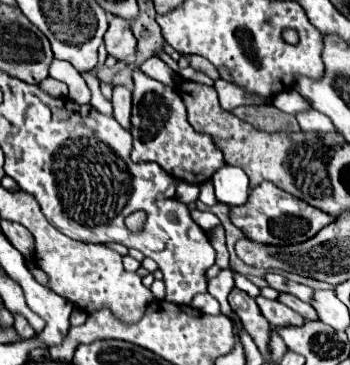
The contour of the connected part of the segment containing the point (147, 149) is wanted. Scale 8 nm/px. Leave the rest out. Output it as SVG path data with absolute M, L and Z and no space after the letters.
M134 71L132 97L132 137L134 161L156 161L176 179L196 183L208 181L224 163L222 151L204 133L196 133L186 119L186 107L174 87L150 79L142 71Z

